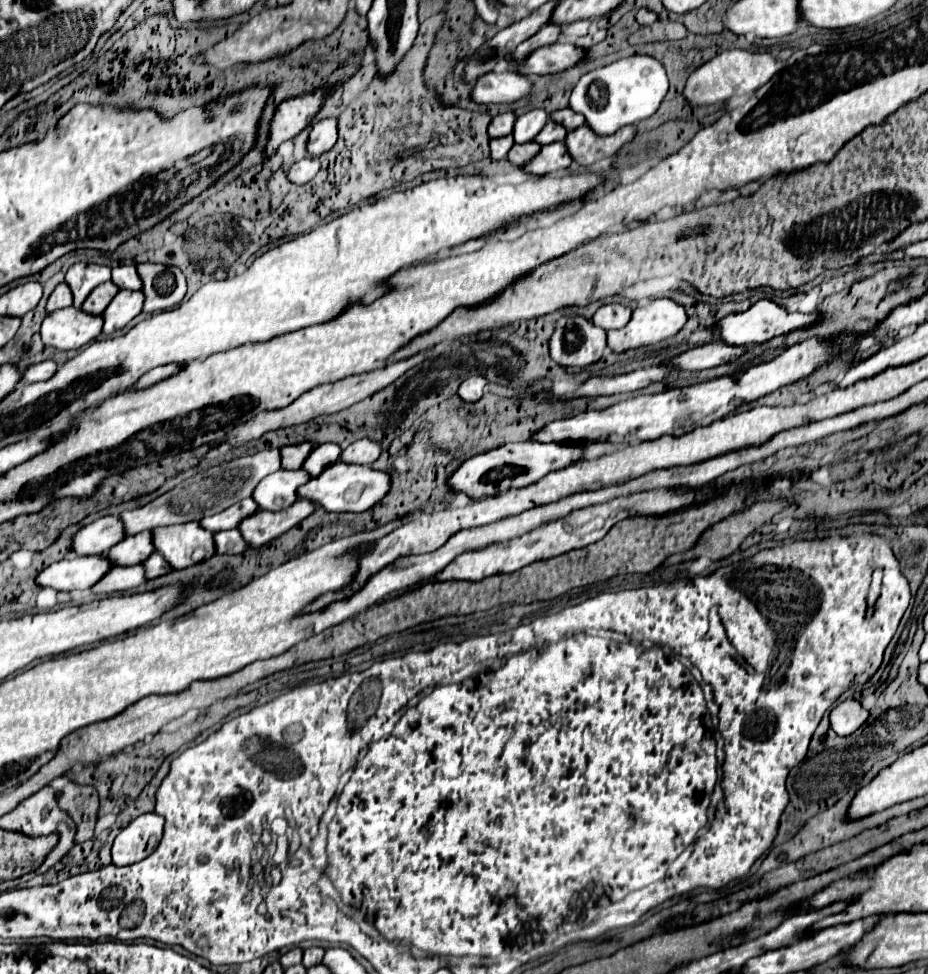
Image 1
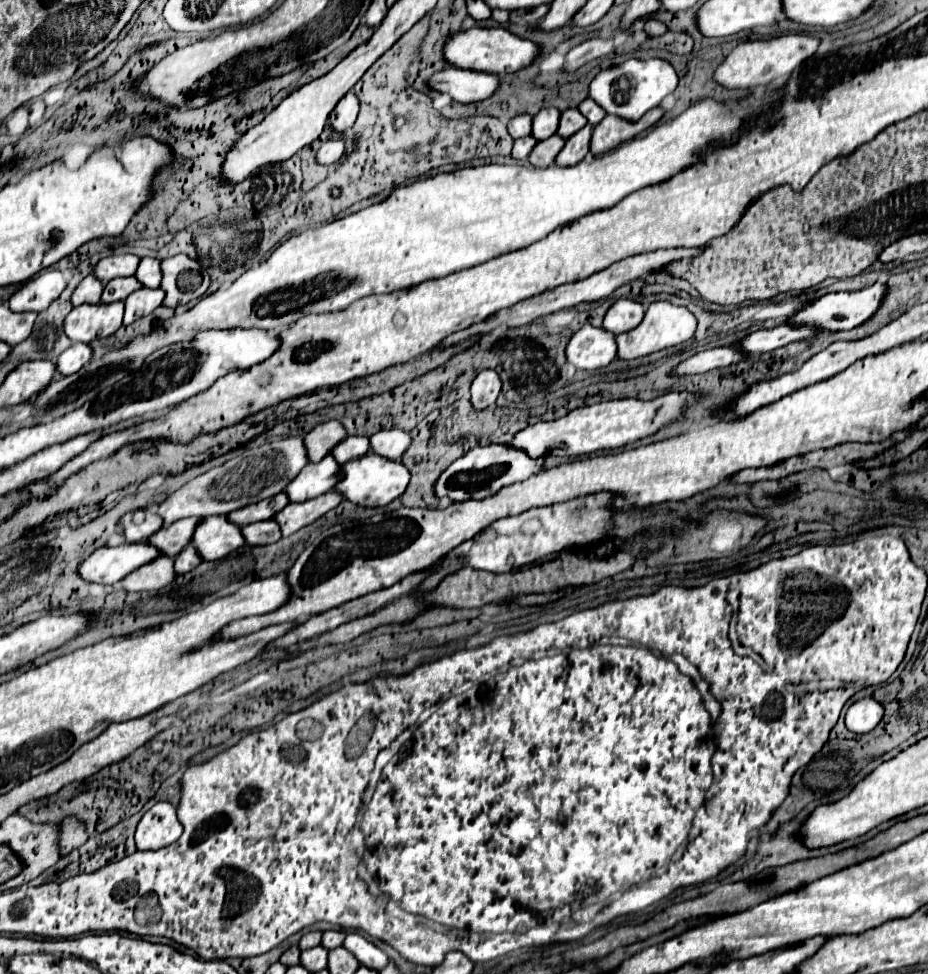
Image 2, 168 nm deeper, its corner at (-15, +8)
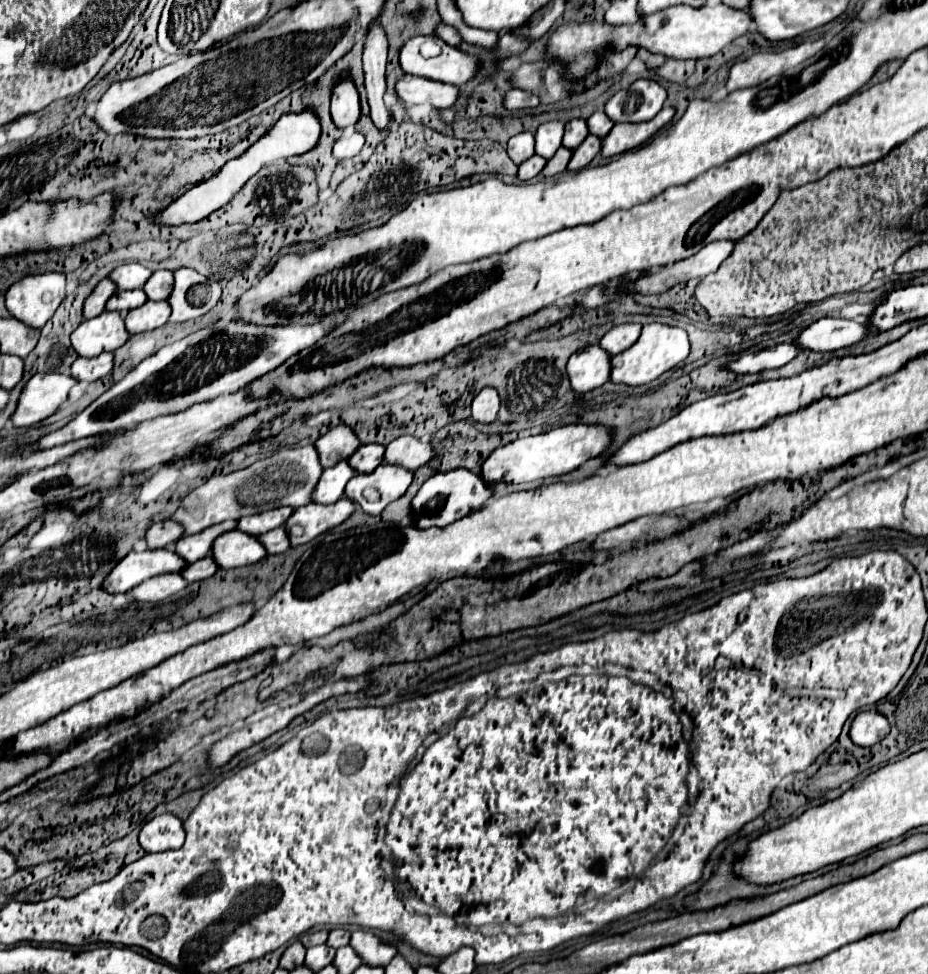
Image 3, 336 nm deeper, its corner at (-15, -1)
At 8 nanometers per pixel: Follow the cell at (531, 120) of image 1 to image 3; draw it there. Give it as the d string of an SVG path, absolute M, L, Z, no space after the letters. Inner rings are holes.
M549 121L539 125L535 133L535 153L543 159L551 159L555 151L561 147L563 139L563 123L561 121Z

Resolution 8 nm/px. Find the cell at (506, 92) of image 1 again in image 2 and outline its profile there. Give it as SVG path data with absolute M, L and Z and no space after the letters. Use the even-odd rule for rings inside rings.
M447 68L437 72L429 86L433 90L449 94L457 102L481 102L491 98L501 88L503 78L499 74L481 72L481 70L463 70Z

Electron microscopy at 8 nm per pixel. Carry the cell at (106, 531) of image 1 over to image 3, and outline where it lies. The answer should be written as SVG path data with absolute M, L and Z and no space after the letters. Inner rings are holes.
M161 521L161 523L155 523L145 539L149 543L149 549L161 549L161 547L169 547L173 545L175 541L179 541L183 537L185 529L181 523L175 523L175 521Z

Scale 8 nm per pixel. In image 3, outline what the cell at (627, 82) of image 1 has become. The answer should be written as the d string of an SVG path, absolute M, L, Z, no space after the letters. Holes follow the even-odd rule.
M639 79L631 83L631 93L625 89L615 93L603 111L615 123L641 123L653 119L661 111L665 99L667 91L657 81Z

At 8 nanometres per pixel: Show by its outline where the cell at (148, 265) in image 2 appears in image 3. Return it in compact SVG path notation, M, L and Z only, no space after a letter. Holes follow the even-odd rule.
M155 271L149 277L143 291L147 293L147 299L151 299L151 301L169 299L169 295L173 291L173 273L171 271Z

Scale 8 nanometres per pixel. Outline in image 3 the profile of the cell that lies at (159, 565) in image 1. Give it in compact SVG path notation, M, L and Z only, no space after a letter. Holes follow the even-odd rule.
M209 555L207 559L201 559L201 561L197 561L197 563L187 565L187 571L183 571L183 577L185 577L189 583L193 583L193 581L203 581L203 579L207 579L207 577L213 577L213 575L217 573L217 569L219 569L219 565L217 565L215 559Z

